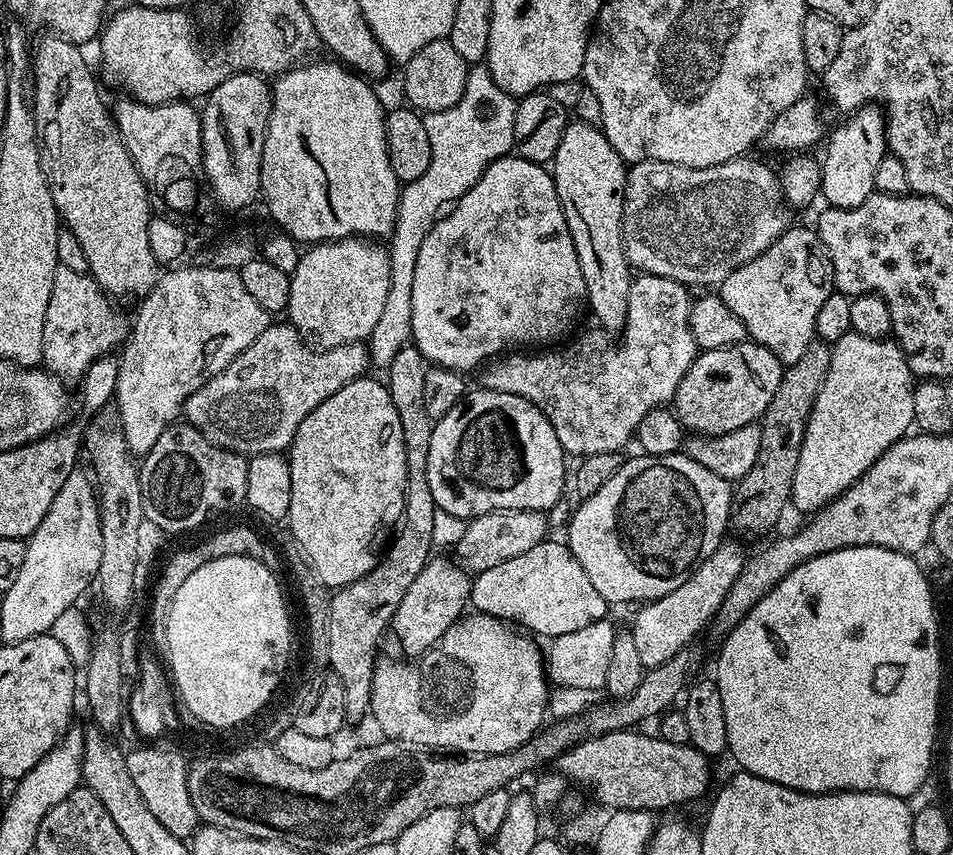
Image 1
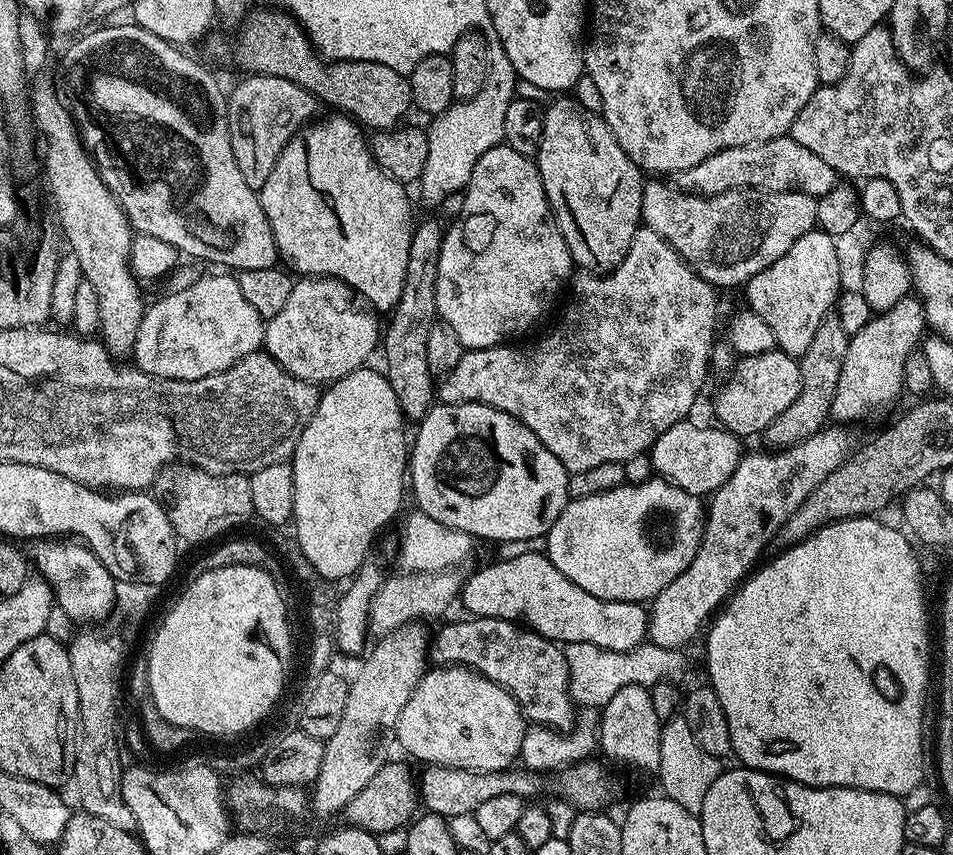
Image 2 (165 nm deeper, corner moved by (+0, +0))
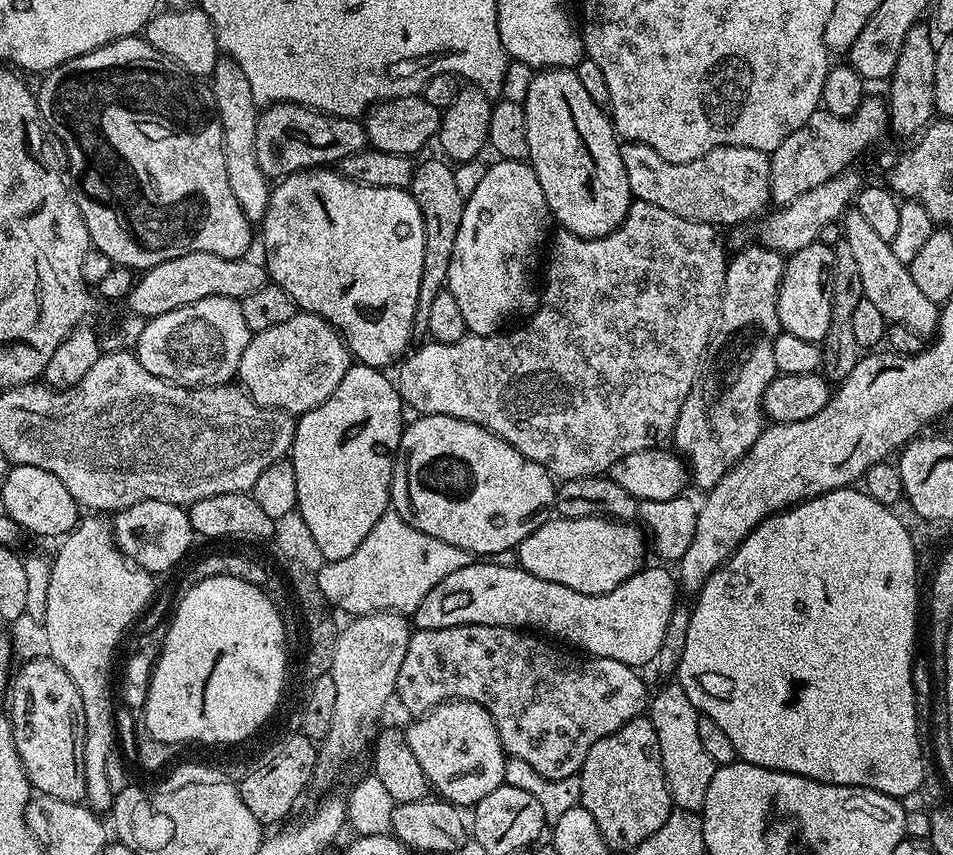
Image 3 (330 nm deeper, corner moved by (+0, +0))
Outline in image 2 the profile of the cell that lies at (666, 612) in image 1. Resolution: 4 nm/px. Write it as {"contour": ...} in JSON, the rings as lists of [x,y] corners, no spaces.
{"contour":[[[825,426],[810,438],[789,448],[752,452],[749,456],[748,453],[741,455],[734,474],[730,474],[728,481],[717,492],[712,493],[707,501],[702,542],[690,566],[686,566],[686,570],[682,570],[682,574],[678,574],[678,578],[674,578],[674,582],[670,582],[670,586],[666,586],[666,590],[662,590],[662,594],[658,594],[656,599],[651,601],[648,614],[649,641],[662,647],[683,649],[684,644],[690,643],[699,634],[700,627],[702,632],[713,613],[736,591],[740,581],[753,571],[754,565],[761,559],[760,551],[775,541],[776,532],[782,522],[786,522],[786,518],[790,518],[790,514],[794,514],[794,510],[798,510],[798,506],[802,506],[802,502],[810,498],[812,491],[828,475],[834,474],[834,470],[842,466],[846,457],[852,455],[852,436],[844,428],[847,427]]]}

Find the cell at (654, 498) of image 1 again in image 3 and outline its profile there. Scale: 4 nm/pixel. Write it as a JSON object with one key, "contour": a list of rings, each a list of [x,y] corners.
{"contour":[[[561,516],[549,518],[545,524],[538,526],[538,530],[534,530],[534,534],[530,534],[526,539],[518,545],[518,553],[520,552],[519,567],[525,568],[530,574],[534,574],[538,578],[546,578],[546,582],[558,582],[558,586],[570,586],[570,590],[578,590],[578,594],[594,594],[595,596],[604,596],[610,590],[614,590],[618,586],[622,586],[622,582],[626,582],[635,572],[645,567],[644,560],[644,540],[646,544],[646,532],[643,527],[637,526],[632,522],[625,522],[619,518],[609,518],[607,516]]]}

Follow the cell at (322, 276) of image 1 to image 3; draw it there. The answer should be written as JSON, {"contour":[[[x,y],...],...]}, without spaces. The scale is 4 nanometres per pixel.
{"contour":[[[300,310],[287,322],[253,335],[242,354],[238,380],[258,406],[303,414],[332,397],[353,363],[348,345],[335,326],[312,312]]]}

